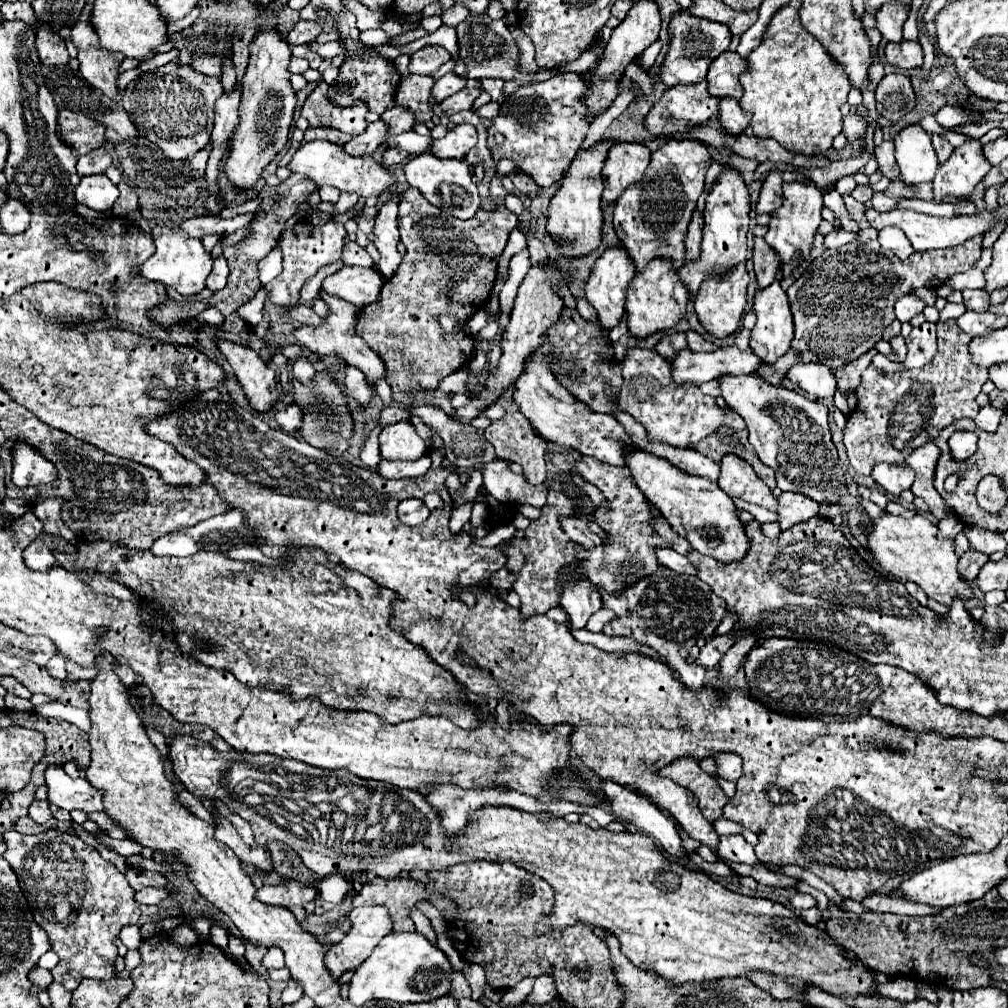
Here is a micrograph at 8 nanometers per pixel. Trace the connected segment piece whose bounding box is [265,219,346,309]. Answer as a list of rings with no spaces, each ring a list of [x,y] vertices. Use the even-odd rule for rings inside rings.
[[[333,219],[321,225],[311,225],[307,221],[297,223],[293,229],[285,231],[279,239],[279,247],[283,251],[283,271],[265,285],[269,299],[279,305],[279,307],[293,307],[299,303],[299,291],[303,287],[303,283],[313,277],[321,267],[335,263],[341,257],[343,251],[344,239],[346,238],[346,230],[343,224]]]

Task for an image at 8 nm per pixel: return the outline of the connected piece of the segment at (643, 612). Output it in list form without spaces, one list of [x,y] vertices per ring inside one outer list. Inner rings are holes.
[[[663,567],[659,569],[659,573],[641,579],[637,585],[625,589],[621,595],[615,597],[611,593],[601,593],[601,599],[605,607],[613,609],[619,615],[619,619],[605,625],[605,635],[631,637],[653,647],[661,655],[661,659],[679,673],[679,679],[687,687],[703,687],[705,669],[701,665],[689,665],[687,657],[697,639],[705,639],[715,631],[715,627],[727,613],[727,605],[723,605],[723,599],[717,597],[699,577],[681,575]]]

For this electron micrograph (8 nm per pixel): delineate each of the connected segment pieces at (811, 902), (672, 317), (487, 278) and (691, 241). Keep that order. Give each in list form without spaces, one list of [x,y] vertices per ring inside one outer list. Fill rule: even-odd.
[[[795,893],[791,899],[791,907],[793,909],[809,909],[809,907],[815,907],[815,899],[807,893]]]
[[[653,259],[651,265],[647,265],[647,269],[637,273],[629,283],[627,303],[625,303],[629,333],[635,339],[647,339],[657,331],[667,331],[675,327],[685,315],[687,301],[689,301],[689,293],[685,285],[681,285],[677,271],[671,269],[671,261]]]
[[[497,177],[491,179],[489,189],[491,189],[493,199],[497,201],[497,209],[491,213],[479,209],[475,213],[475,217],[471,217],[467,221],[449,217],[439,207],[435,207],[427,199],[423,199],[423,195],[413,187],[409,187],[405,191],[405,195],[399,203],[399,209],[415,209],[415,213],[409,213],[407,217],[399,217],[401,241],[407,247],[407,253],[405,253],[395,277],[385,281],[383,291],[381,291],[381,301],[363,307],[359,313],[359,323],[357,323],[359,337],[383,359],[385,369],[387,369],[385,381],[391,385],[391,391],[397,395],[437,389],[437,385],[443,377],[453,373],[459,365],[465,365],[473,355],[475,341],[471,335],[467,335],[463,331],[463,325],[475,311],[481,311],[487,305],[491,287],[497,279],[499,255],[507,245],[509,233],[517,227],[517,215],[507,211],[507,207],[503,205],[507,191]],[[439,315],[455,315],[455,319],[459,321],[457,329],[453,333],[445,333],[437,325]]]
[[[695,209],[693,213],[693,219],[689,223],[689,231],[687,231],[687,237],[685,237],[685,247],[687,247],[687,263],[691,259],[697,259],[699,257],[699,247],[701,247],[701,229],[703,229],[703,215],[699,213],[699,209]]]

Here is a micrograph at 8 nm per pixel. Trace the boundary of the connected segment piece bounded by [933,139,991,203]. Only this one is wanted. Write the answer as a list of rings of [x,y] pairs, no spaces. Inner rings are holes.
[[[975,139],[965,141],[937,169],[937,175],[933,179],[935,203],[941,203],[945,195],[953,195],[959,199],[969,197],[975,185],[989,171],[991,171],[991,165],[987,165],[983,157],[983,145]]]

